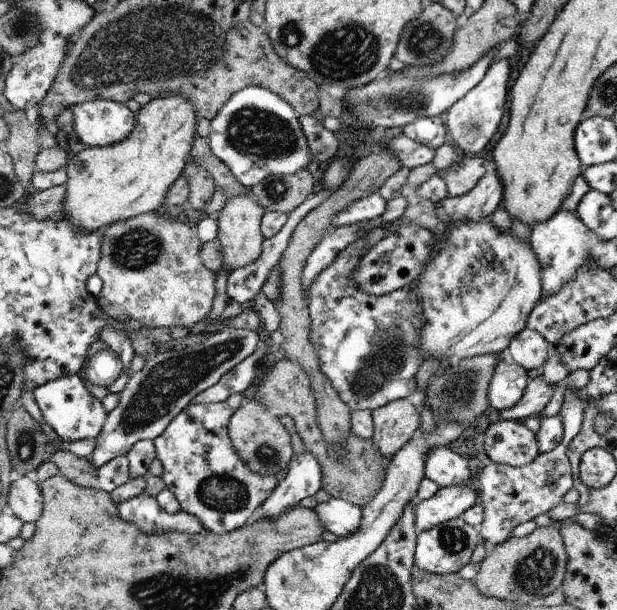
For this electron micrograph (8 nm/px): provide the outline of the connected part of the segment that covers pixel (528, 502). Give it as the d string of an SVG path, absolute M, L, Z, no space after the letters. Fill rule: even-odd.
M575 386L567 388L558 412L564 432L559 445L553 451L539 454L531 463L524 466L492 464L485 466L481 471L477 483L479 483L478 496L484 505L484 520L478 528L487 555L505 543L518 525L547 513L549 509L563 502L563 496L572 488L574 482L572 465L567 457L568 445L581 429L585 404Z

